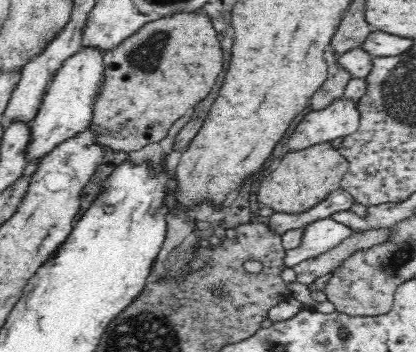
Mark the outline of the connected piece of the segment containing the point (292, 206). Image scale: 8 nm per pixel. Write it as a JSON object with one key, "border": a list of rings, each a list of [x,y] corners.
{"border":[[[319,143],[301,151],[287,153],[279,166],[259,183],[256,200],[261,207],[269,207],[275,213],[307,213],[339,187],[347,168],[346,159],[338,150],[331,148],[330,143]]]}

